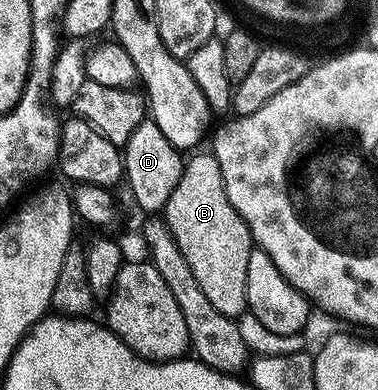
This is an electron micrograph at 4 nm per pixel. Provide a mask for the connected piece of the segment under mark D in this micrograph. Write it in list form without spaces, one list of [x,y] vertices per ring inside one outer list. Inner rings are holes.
[[[150,119],[138,123],[130,135],[130,139],[122,147],[124,159],[124,181],[128,189],[132,192],[132,197],[136,200],[136,205],[144,215],[159,214],[174,195],[174,187],[178,187],[178,179],[182,179],[184,171],[185,154],[162,135],[158,128],[158,123]]]

